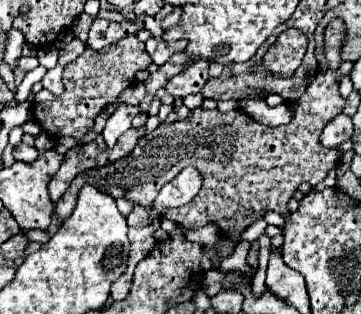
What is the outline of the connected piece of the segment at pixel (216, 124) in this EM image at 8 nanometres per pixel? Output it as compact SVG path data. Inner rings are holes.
M333 18L325 28L327 70L315 76L299 100L289 102L293 112L289 124L271 128L259 124L241 110L221 114L217 108L195 108L185 120L159 124L153 132L141 136L135 150L121 160L79 174L55 204L59 222L73 212L83 182L89 182L115 198L127 198L131 202L149 206L161 186L173 180L187 166L193 166L203 174L203 186L191 204L181 208L181 220L177 222L181 222L185 228L199 228L207 222L213 222L221 228L223 236L239 242L239 232L253 220L261 218L267 210L289 214L287 202L291 200L293 192L303 182L309 182L311 186L319 184L329 170L337 168L343 156L339 148L325 148L319 144L323 126L341 114L345 106L345 98L339 94L337 78L343 40L345 22L341 18Z

